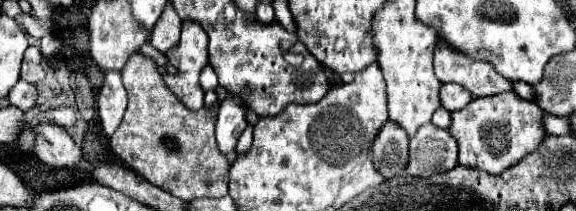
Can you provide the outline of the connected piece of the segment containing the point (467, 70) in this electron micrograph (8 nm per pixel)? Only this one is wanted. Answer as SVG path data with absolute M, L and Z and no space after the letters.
M446 43L436 47L434 71L442 83L458 83L470 91L472 97L488 97L512 91L512 81L500 75L490 61L472 59Z

